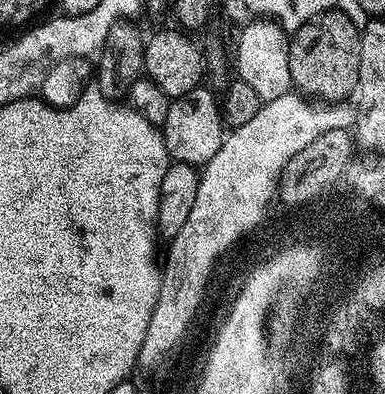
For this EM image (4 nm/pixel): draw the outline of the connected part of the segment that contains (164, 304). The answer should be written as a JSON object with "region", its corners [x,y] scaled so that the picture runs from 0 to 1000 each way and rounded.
{"region":[[[748,236],[730,246],[709,246],[709,256],[681,259],[668,287],[636,317],[597,325],[582,340],[574,378],[553,388],[540,414],[530,414],[512,470],[512,500],[501,508],[501,525],[481,574],[460,602],[439,609],[444,627],[434,637],[434,660],[418,668],[418,706],[413,713],[413,751],[403,766],[397,794],[387,805],[387,835],[377,835],[377,865],[361,888],[358,929],[410,934],[418,904],[447,871],[462,860],[465,848],[483,827],[486,812],[517,766],[519,731],[538,703],[538,683],[548,675],[551,650],[571,629],[587,627],[631,589],[631,576],[652,576],[675,546],[675,538],[699,536],[701,505],[719,490],[719,457],[732,442],[740,419],[792,378],[792,368],[813,368],[834,338],[855,338],[855,327],[912,327],[922,320],[927,282],[909,272],[901,256],[818,256],[777,236]]]}

